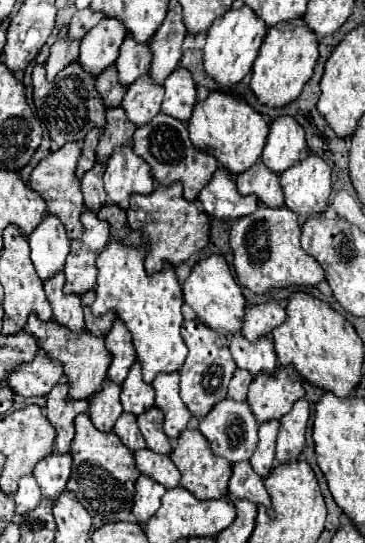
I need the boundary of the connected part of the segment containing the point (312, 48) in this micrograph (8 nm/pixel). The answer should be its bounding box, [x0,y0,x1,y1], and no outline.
[251,16,319,108]

